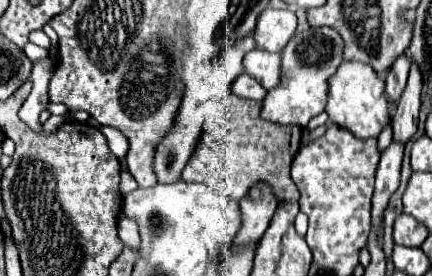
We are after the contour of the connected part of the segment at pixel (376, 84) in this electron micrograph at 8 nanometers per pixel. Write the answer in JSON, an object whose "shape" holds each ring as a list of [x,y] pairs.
{"shape":[[[342,61],[338,71],[330,77],[328,83],[328,103],[326,113],[330,121],[352,131],[356,137],[376,137],[382,127],[388,123],[388,101],[384,95],[384,79],[372,67],[358,61]]]}

